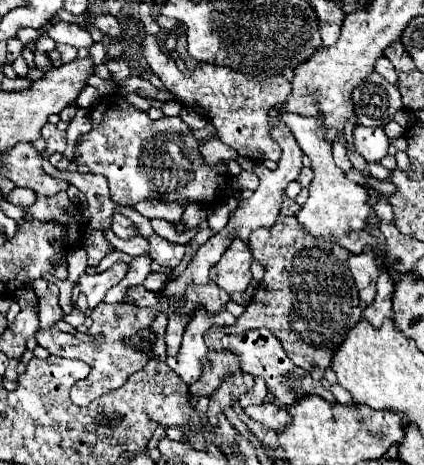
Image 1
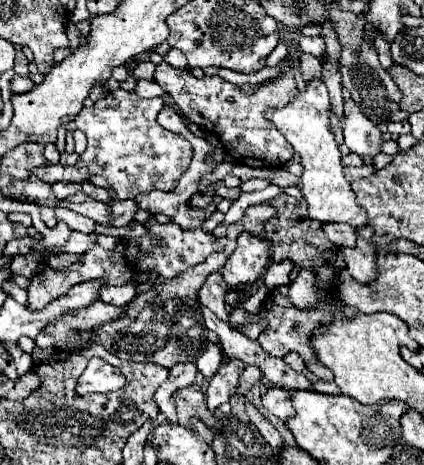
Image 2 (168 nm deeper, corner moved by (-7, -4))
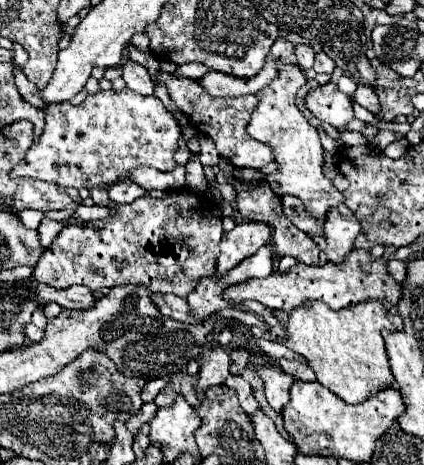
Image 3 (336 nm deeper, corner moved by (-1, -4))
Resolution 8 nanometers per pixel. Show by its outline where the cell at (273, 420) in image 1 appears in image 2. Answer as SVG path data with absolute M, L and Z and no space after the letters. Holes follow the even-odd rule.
M270 387L262 395L262 403L264 403L264 407L270 413L274 413L276 417L280 417L282 421L286 421L288 417L294 415L294 407L290 403L290 391L286 391L282 387Z

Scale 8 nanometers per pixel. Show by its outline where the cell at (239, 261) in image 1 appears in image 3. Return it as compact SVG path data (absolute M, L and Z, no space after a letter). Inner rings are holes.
M252 221L238 223L220 241L218 273L226 275L226 271L234 269L240 261L254 255L260 247L264 247L268 239L270 239L270 227L266 223L252 223Z

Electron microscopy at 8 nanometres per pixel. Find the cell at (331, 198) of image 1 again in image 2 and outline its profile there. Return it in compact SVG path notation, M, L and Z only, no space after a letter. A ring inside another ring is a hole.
M312 79L306 83L304 91L298 91L296 97L284 105L282 109L268 109L266 119L286 137L286 141L300 155L300 163L304 167L298 189L302 191L308 203L310 219L320 223L348 223L354 229L366 225L366 215L360 205L356 205L356 195L350 191L348 181L344 179L340 165L340 149L334 135L328 131L330 123L330 101L328 89L320 79Z

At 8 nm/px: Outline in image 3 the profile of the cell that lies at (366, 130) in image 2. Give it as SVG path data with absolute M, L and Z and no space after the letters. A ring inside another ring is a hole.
M334 81L316 87L306 97L306 107L322 121L336 129L344 129L354 119L354 109L350 99L336 87Z

